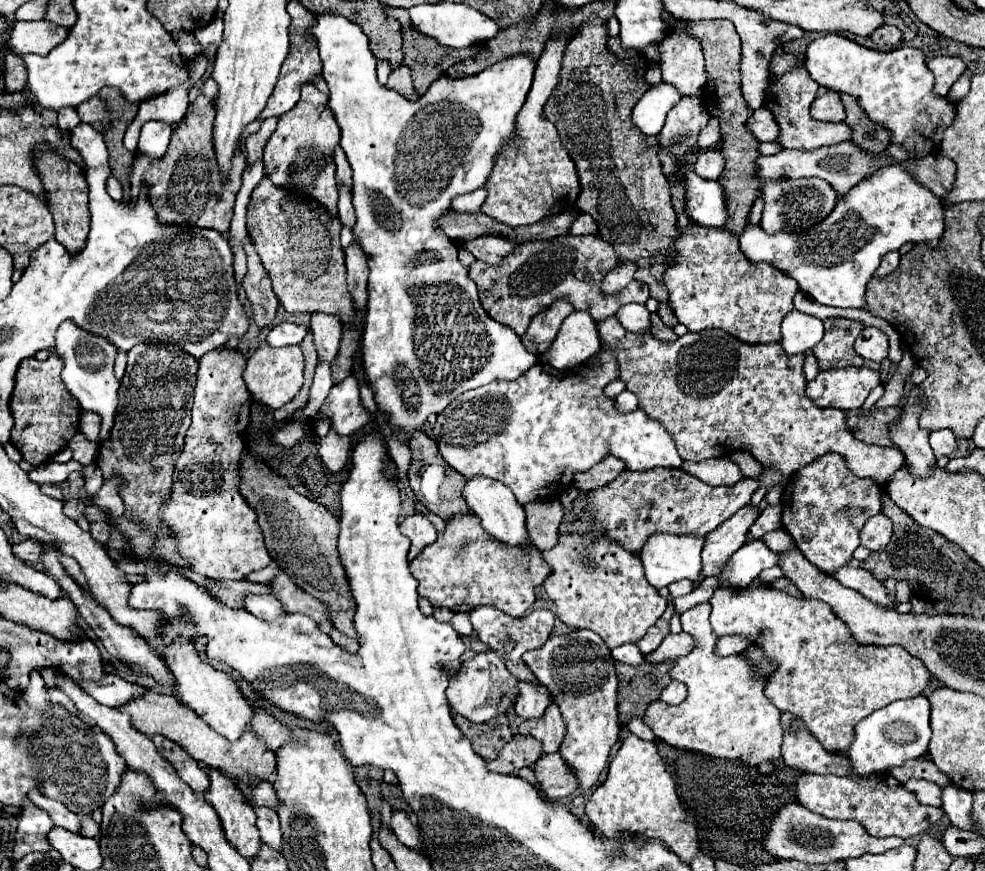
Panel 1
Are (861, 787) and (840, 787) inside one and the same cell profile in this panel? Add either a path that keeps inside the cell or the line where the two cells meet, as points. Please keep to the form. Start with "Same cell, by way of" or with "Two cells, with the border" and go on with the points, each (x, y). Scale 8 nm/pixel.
Same cell, by way of (851, 785)

